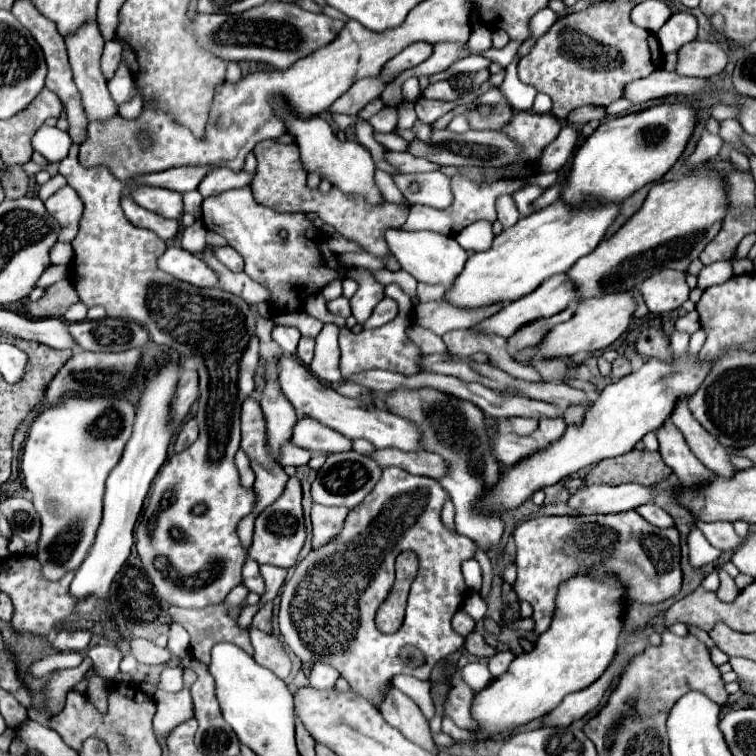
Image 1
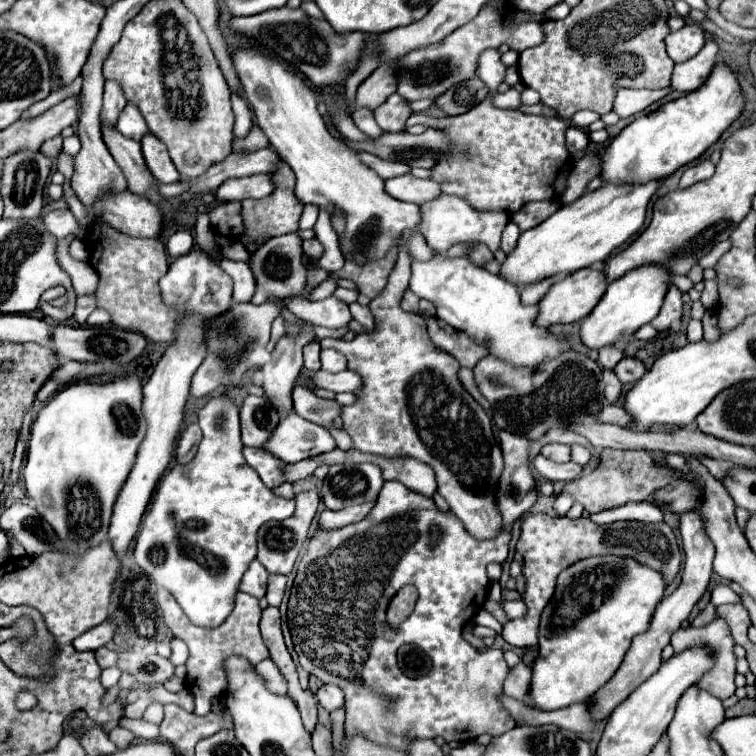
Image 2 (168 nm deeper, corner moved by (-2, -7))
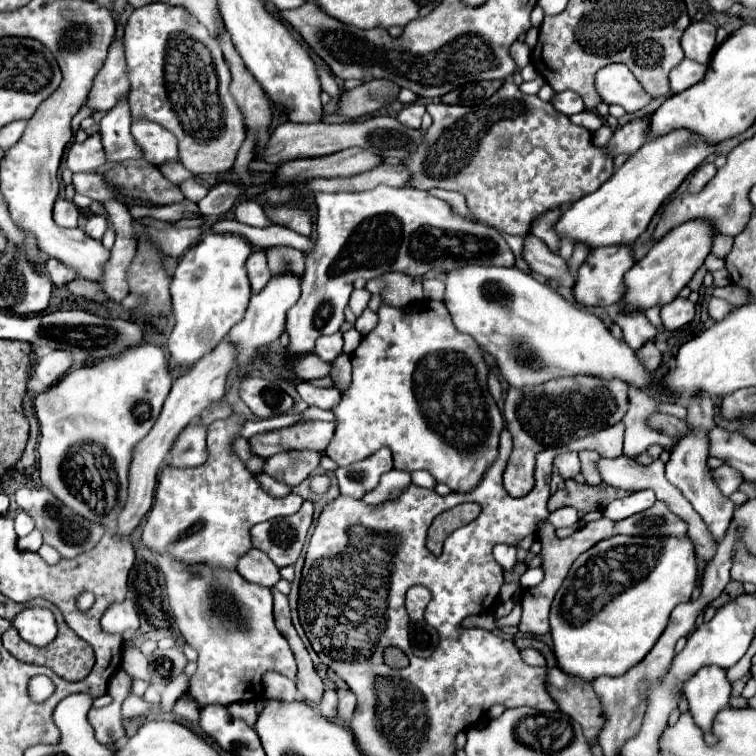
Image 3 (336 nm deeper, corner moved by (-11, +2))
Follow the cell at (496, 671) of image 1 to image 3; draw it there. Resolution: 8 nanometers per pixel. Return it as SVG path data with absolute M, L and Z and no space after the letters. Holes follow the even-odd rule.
M554 667L548 669L548 691L560 705L560 711L582 725L584 737L590 741L590 745L598 743L598 733L606 719L602 703L592 685L580 679L572 679L572 675Z

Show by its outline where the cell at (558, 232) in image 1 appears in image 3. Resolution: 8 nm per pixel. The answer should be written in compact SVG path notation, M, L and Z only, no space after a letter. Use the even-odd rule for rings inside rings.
M676 129L646 141L598 191L582 197L566 209L556 223L558 235L568 235L578 243L588 243L592 249L634 243L646 231L660 205L698 165L702 165L708 155L714 153L714 149L716 147L704 137L686 129Z

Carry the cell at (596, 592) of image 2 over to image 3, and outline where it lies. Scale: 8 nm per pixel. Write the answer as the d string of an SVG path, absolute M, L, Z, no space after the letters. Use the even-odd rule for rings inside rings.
M614 535L596 543L574 561L552 603L550 633L554 639L554 655L558 667L568 675L576 675L584 681L594 681L600 675L624 675L656 645L656 639L668 625L672 609L692 597L698 579L700 569L696 565L696 549L692 547L692 539L688 537L676 539Z

